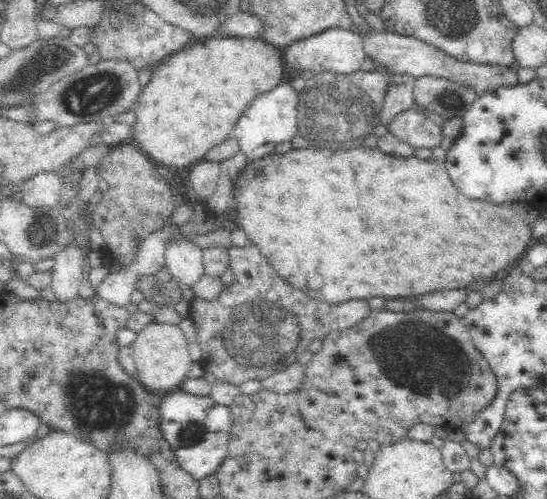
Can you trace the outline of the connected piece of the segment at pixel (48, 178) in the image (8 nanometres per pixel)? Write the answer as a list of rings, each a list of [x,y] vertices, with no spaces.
[[[43,171],[22,182],[22,194],[25,204],[56,207],[60,198],[61,181],[55,171]]]

